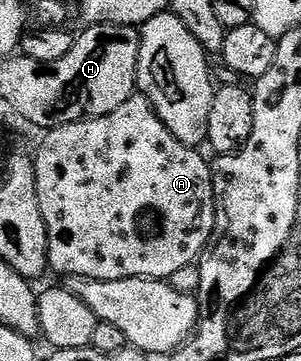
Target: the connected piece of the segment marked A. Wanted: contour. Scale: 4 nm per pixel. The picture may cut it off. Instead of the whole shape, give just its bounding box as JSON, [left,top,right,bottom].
[33,95,215,281]

